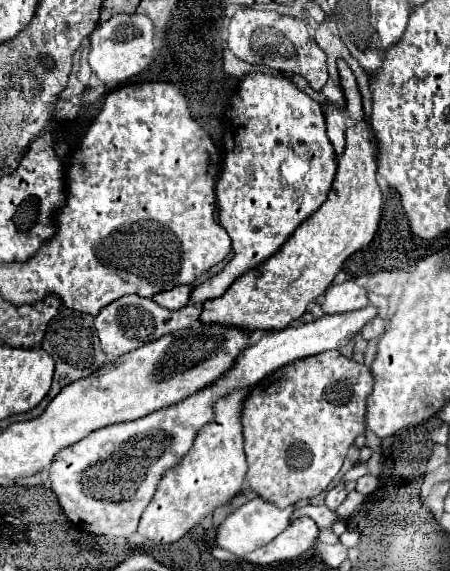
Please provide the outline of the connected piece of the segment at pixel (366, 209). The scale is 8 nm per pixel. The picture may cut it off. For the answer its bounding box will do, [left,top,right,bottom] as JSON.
[200,61,382,329]

